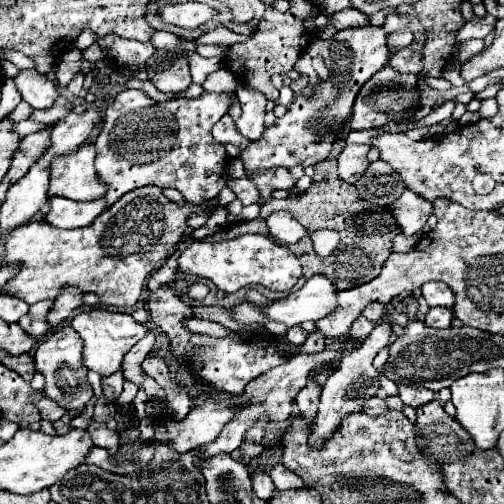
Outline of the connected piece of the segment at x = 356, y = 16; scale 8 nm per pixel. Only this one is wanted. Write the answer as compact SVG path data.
M344 8L344 10L338 10L330 16L332 24L336 26L336 30L344 30L344 28L352 28L352 26L364 26L364 24L370 24L370 18L366 14L362 14L360 10L356 8Z

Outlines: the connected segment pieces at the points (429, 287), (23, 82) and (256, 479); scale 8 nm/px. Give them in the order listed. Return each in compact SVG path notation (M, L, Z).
M426 282L422 286L422 296L426 298L430 308L434 308L434 306L452 308L454 306L454 292L444 282Z
M34 68L20 70L14 76L14 84L22 94L22 100L28 102L32 108L50 108L58 98L58 88L54 80L38 74Z
M256 470L256 474L252 474L252 486L254 486L254 494L258 498L264 498L264 500L268 496L272 496L276 490L276 486L270 480L270 474L262 472L262 470Z

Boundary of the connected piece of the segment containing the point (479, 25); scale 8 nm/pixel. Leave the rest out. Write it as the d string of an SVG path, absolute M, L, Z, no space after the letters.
M486 14L482 18L474 16L472 20L464 22L464 26L460 30L454 32L454 38L456 38L456 42L466 42L470 38L486 38L486 34L494 28L494 24L496 24L496 18L492 18L490 14Z

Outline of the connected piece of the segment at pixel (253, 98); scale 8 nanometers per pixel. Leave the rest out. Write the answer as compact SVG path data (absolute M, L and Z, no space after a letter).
M239 85L235 91L241 104L242 114L234 122L236 130L248 140L258 140L264 132L264 112L266 98L264 94L249 86Z

